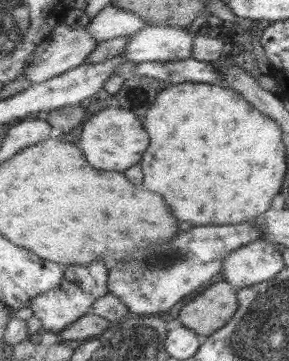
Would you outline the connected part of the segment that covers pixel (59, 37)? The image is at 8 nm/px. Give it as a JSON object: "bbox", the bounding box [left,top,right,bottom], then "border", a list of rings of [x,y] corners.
{"bbox":[23,22,99,84],"border":[[[66,22],[58,24],[54,33],[44,53],[23,72],[31,84],[45,82],[81,66],[99,44],[89,28],[73,28]]]}

